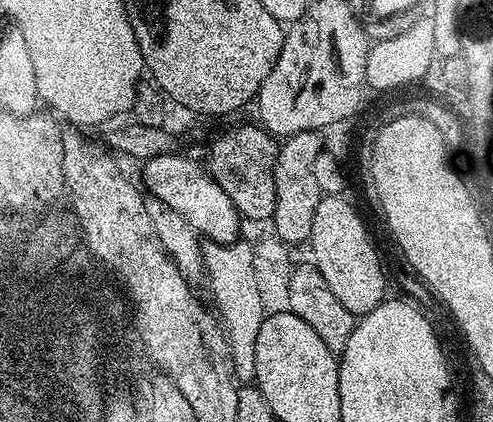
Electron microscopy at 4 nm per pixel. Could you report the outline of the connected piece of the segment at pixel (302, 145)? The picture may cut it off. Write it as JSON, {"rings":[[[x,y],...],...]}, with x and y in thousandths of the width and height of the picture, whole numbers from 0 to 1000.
{"rings":[[[611,310],[582,322],[566,346],[562,386],[556,393],[556,436],[560,438],[560,495],[548,524],[556,528],[558,559],[580,581],[619,578],[631,557],[633,526],[641,491],[651,472],[647,438],[639,429],[639,386],[653,355],[647,318],[639,310]]]}

